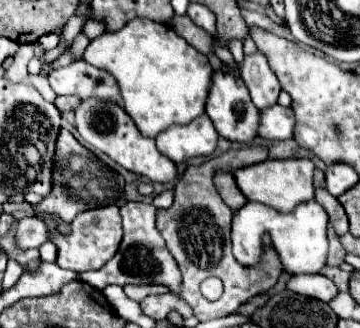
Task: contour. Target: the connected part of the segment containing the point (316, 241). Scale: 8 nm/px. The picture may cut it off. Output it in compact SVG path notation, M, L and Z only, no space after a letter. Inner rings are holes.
M305 201L297 205L291 213L279 213L273 207L263 203L245 203L233 215L231 225L231 241L233 255L241 265L259 263L263 253L263 233L271 235L271 241L283 261L287 273L319 273L327 263L327 213L317 201Z

